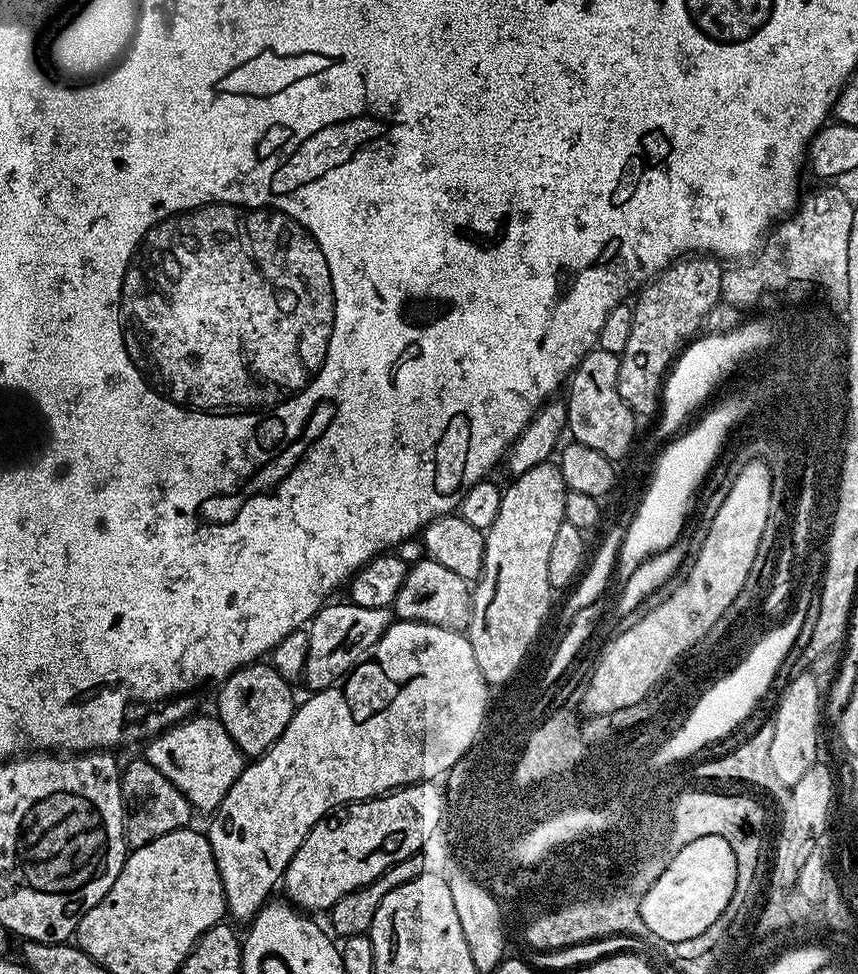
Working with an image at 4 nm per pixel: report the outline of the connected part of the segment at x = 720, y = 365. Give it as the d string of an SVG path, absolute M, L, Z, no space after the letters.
M764 318L764 320L750 322L750 324L742 324L739 328L728 328L726 332L701 335L693 339L688 347L678 355L665 377L664 391L661 395L661 411L658 418L660 422L656 428L657 436L666 438L665 440L675 437L683 429L682 424L690 414L719 383L722 384L726 380L726 370L732 364L736 364L736 360L740 360L744 354L748 354L756 348L764 348L774 342L778 332L772 330L772 326L774 326L774 322Z

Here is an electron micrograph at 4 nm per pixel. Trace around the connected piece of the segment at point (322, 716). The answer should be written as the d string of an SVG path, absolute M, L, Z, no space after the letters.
M397 619L392 623L386 630L386 634L382 634L382 638L378 638L378 642L366 653L366 658L354 665L352 671L344 677L342 687L344 687L344 692L340 686L333 686L321 692L311 693L307 697L309 700L301 708L299 705L293 711L290 722L286 726L286 730L282 730L280 737L262 755L245 763L242 774L238 774L234 786L230 786L230 790L226 790L226 798L222 798L220 805L211 813L210 819L212 821L209 822L208 828L206 827L206 835L210 842L210 850L214 850L218 874L222 878L222 890L228 903L226 912L229 917L233 916L233 918L231 917L233 921L251 922L260 913L260 909L269 903L271 896L268 895L275 888L277 891L278 885L284 879L284 872L294 858L298 846L302 846L306 834L310 834L310 830L323 816L357 800L371 800L389 792L395 792L397 788L407 788L410 784L432 782L443 777L471 750L472 744L479 736L490 712L488 709L490 685L484 679L482 670L478 670L478 662L474 658L474 650L470 646L467 635L454 628L443 628L437 624L424 624L421 620Z

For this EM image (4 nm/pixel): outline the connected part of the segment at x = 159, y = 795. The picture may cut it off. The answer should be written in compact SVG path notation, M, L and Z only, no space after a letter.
M137 758L129 764L125 763L120 773L120 785L126 809L124 838L128 841L129 849L146 846L154 842L154 838L162 838L162 834L170 834L193 823L194 809L186 794L182 794L182 790L178 790L178 786L174 786L174 782L170 782L162 770L150 766L148 760Z

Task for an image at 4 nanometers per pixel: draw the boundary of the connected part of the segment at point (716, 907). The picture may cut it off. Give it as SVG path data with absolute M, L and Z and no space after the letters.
M708 846L706 856L694 866L696 872L690 871L690 886L682 888L679 882L665 883L664 889L658 894L658 900L661 905L670 910L670 914L665 914L663 910L655 913L656 923L664 927L664 935L672 942L677 941L694 941L700 937L711 923L715 922L726 909L727 903L730 902L732 891L735 890L736 877L732 875L732 851L724 846Z

